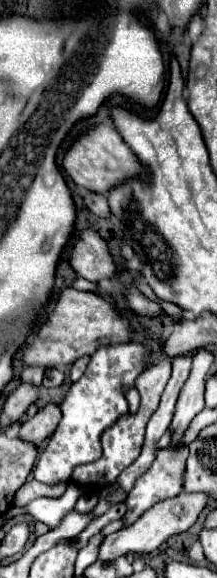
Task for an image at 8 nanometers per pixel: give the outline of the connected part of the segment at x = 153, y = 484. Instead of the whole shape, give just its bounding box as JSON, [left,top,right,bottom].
[121,449,185,527]

